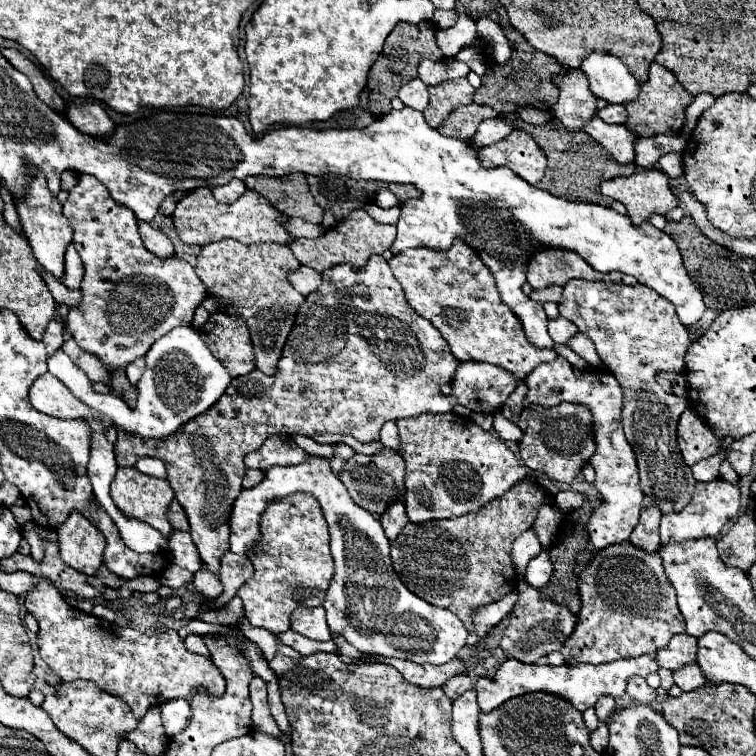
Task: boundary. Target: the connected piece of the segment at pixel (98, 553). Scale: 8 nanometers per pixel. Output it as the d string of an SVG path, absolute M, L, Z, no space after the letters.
M74 511L56 533L64 563L84 575L96 575L104 553L104 537L98 529Z

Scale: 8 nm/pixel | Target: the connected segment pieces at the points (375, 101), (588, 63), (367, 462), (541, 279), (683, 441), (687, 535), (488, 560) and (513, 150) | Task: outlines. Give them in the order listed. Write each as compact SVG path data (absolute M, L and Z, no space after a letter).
M422 21L418 25L410 25L410 23L398 23L394 27L394 31L388 35L386 43L384 43L384 49L380 53L380 57L376 59L376 63L372 65L370 69L370 75L368 75L368 111L378 117L378 115L384 115L388 111L392 111L392 97L396 97L398 89L416 79L418 77L418 63L420 59L426 57L426 59L432 59L432 61L440 61L442 59L442 53L436 45L436 25L432 21Z
M590 53L580 69L590 79L592 95L610 105L626 105L636 101L640 93L640 85L634 81L628 67L612 55Z
M356 453L338 477L348 489L352 501L370 511L376 519L382 517L382 513L388 509L388 503L400 497L392 475L380 473L368 455Z
M544 247L536 251L526 269L526 281L534 289L544 289L550 285L566 285L570 279L586 279L586 281L610 281L620 283L620 273L600 273L592 269L578 253L560 247Z
M686 409L678 421L678 447L680 447L682 457L686 459L686 465L694 465L700 459L708 459L720 453L720 439L712 433L712 429L708 429L708 425L692 409Z
M714 479L710 483L696 483L690 503L680 513L663 515L660 521L659 535L662 543L666 541L686 541L700 537L716 537L720 529L736 517L740 507L740 485L728 483L724 479Z
M526 477L504 497L492 499L478 513L428 523L408 523L396 541L390 543L394 571L412 593L436 607L452 611L466 629L474 633L472 611L516 589L518 579L510 549L514 539L532 527L540 505L554 505L554 497L532 477Z
M518 129L502 141L482 147L478 159L484 167L508 167L530 185L536 185L546 171L546 155L528 133Z

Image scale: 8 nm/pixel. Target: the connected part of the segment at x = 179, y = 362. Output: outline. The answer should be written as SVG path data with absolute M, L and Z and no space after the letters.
M176 327L150 347L150 351L146 353L146 369L142 373L142 379L138 381L138 399L134 408L128 407L112 393L96 393L88 377L72 363L72 359L62 349L58 349L48 359L48 371L60 381L64 381L64 385L70 387L70 391L80 401L110 417L116 427L122 427L128 433L140 437L154 439L164 439L186 421L202 415L224 395L226 387L232 381L226 367L210 353L194 327Z

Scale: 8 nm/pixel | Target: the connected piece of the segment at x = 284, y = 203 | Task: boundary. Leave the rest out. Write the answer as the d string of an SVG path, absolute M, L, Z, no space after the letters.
M292 173L288 177L248 177L246 187L260 193L272 207L284 215L296 215L310 223L320 223L324 209L314 203L304 173Z

